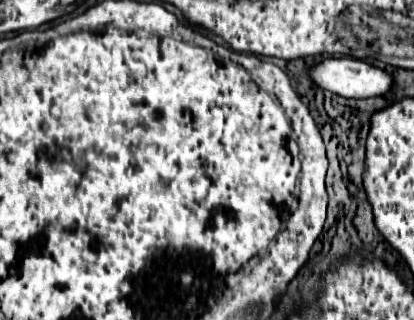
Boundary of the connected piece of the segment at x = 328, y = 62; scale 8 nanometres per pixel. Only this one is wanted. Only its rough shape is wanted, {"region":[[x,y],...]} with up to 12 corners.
{"region":[[326,58],[310,70],[344,98],[384,96],[386,70],[356,58]]}

